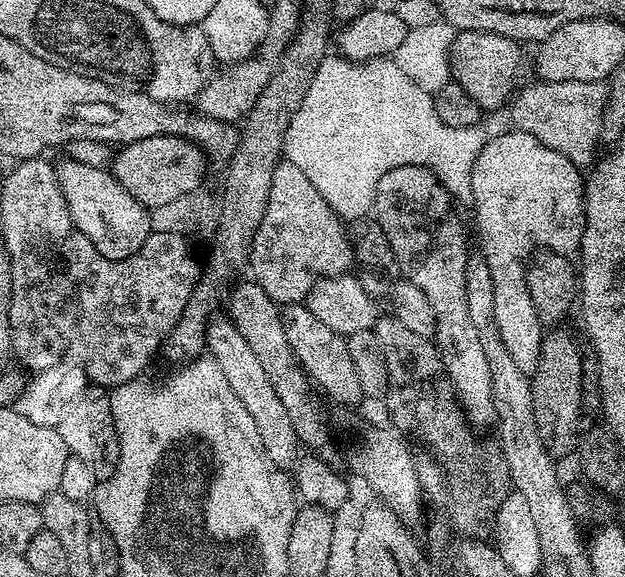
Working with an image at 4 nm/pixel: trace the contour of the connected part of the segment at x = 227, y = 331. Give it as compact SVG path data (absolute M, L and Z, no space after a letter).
M212 319L207 326L206 351L221 370L221 374L225 374L229 390L233 390L233 394L241 398L241 406L249 410L249 418L253 418L253 426L257 426L257 434L263 439L263 448L267 451L269 459L278 468L290 469L301 452L299 439L293 430L293 422L289 422L289 414L285 414L285 406L281 406L281 398L277 398L277 390L273 390L273 385L269 383L269 378L265 375L259 359L254 356L249 342L241 338L237 326L233 326L230 319L219 319Z

